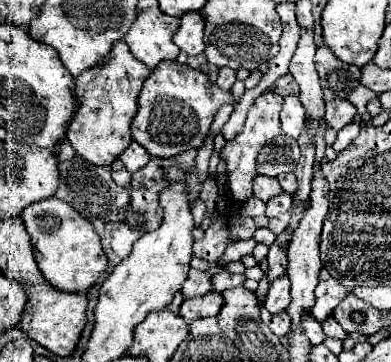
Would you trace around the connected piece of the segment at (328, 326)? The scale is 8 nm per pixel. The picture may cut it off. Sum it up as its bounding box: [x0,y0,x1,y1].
[321,316,347,338]

